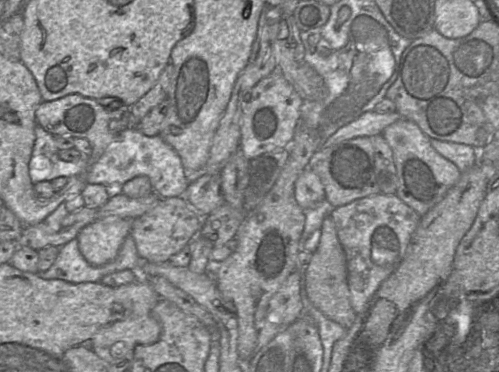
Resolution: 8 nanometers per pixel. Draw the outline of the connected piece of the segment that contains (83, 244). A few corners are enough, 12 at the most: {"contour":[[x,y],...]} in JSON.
{"contour":[[110,217],[82,228],[76,239],[93,266],[112,262],[133,221]]}

